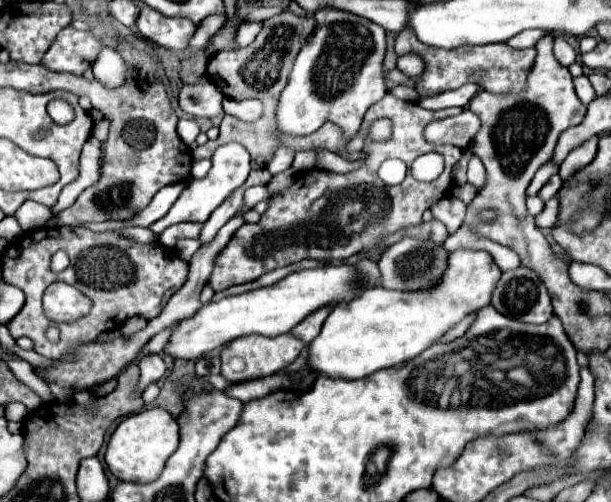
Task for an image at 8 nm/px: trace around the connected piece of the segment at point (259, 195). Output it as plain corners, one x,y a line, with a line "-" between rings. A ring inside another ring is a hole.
252,186
252,188
248,188
246,194
244,194
244,204
246,204
244,212
254,208
262,200
268,200
268,198
270,198
270,192
268,192
266,186

